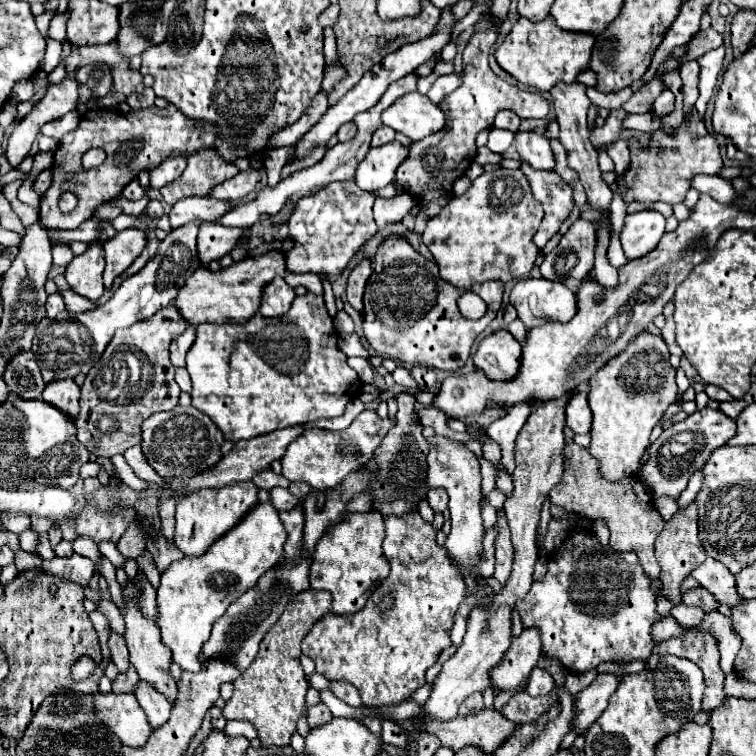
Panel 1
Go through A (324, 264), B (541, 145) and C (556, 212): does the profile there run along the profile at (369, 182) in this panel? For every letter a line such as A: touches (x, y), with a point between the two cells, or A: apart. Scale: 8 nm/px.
A: touches (362, 188)
B: apart
C: apart

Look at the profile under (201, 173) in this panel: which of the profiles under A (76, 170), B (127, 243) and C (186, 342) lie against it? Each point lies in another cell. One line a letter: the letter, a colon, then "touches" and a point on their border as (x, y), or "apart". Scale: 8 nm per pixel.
A: touches (200, 150)
B: apart
C: apart

